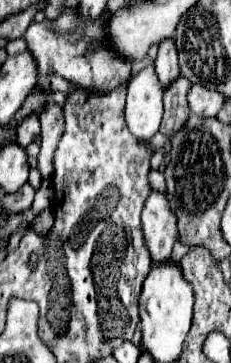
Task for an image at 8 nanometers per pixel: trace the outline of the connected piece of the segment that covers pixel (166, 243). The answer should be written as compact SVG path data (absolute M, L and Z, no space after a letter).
M152 193L142 209L142 235L150 251L152 263L168 261L172 245L178 239L176 217L168 207L164 193Z

